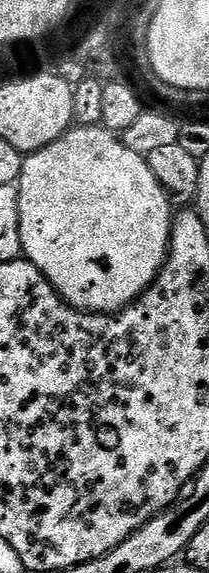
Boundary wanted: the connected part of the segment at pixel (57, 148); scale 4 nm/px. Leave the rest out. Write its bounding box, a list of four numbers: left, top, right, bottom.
[18,126,173,314]

